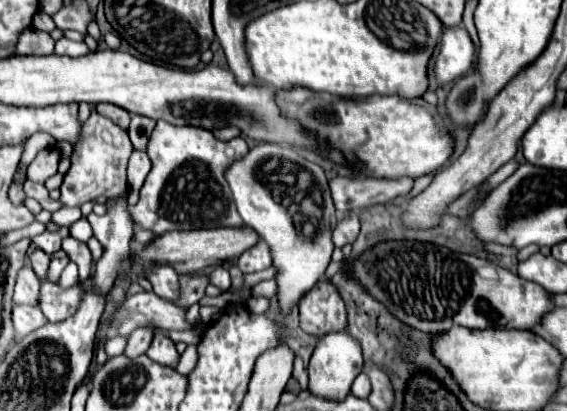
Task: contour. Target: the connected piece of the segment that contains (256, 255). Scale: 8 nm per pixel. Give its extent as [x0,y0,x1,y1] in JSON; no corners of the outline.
[223,241,273,273]

